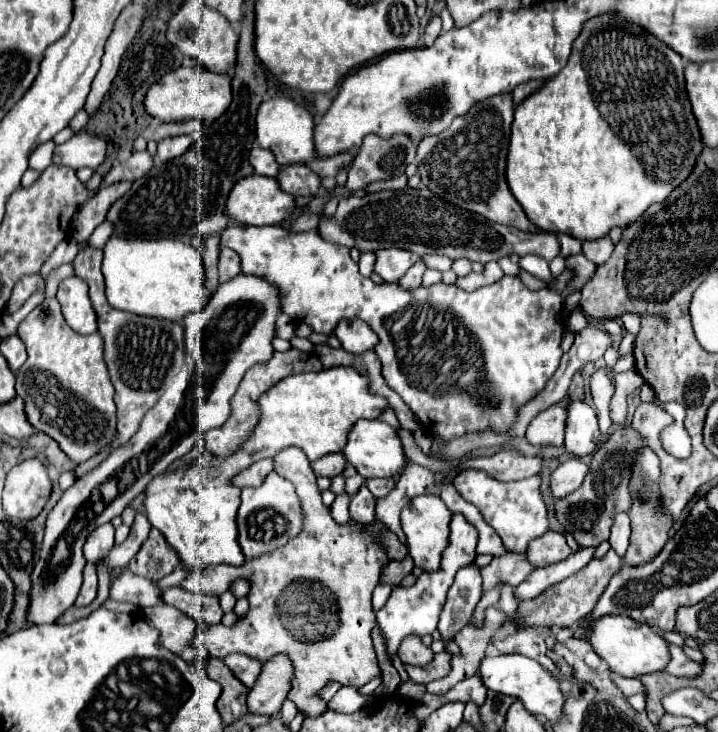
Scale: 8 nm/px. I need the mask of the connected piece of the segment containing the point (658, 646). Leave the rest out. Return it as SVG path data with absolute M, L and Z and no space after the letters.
M604 615L590 625L590 645L594 651L610 665L610 669L622 677L642 677L648 673L664 671L670 661L668 641L662 633L652 629L646 623L638 623L630 617L620 615Z

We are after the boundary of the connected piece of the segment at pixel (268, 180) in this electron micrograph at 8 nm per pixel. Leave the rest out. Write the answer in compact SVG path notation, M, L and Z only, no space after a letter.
M250 175L238 181L238 185L234 185L226 201L226 215L242 225L280 225L294 213L294 209L296 199L290 193L284 193L278 187L276 179L262 175Z

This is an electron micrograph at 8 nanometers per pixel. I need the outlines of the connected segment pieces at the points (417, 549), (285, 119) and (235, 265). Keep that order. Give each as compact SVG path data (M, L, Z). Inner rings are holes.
M418 495L410 505L402 509L402 531L406 533L408 555L414 559L414 565L422 571L436 571L440 567L442 551L448 545L448 523L452 519L450 509L438 495Z
M288 97L268 99L258 107L256 141L262 149L270 149L282 167L292 165L292 163L308 163L314 159L312 129L314 129L312 115L302 105L294 103Z
M222 249L220 251L220 261L218 261L218 273L220 273L220 283L226 283L240 275L240 257L232 249Z

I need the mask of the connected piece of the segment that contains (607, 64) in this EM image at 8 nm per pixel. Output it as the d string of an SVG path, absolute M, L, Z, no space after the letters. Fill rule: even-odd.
M602 13L592 19L588 19L582 25L580 35L576 37L572 45L572 55L568 59L568 65L552 79L548 79L536 93L526 97L514 113L514 123L512 123L512 135L510 135L510 151L508 151L508 165L506 165L506 179L508 185L526 211L528 219L550 233L568 233L580 241L586 239L602 239L608 235L612 227L626 227L634 223L650 205L662 203L680 183L684 183L690 175L690 171L696 167L696 159L702 153L702 135L696 123L696 117L692 113L686 85L684 85L684 63L682 57L670 49L664 41L658 37L652 37L646 33L642 25L636 25L632 21L626 21L626 17L618 13ZM622 125L630 125L630 145L623 141L618 133L622 133Z

